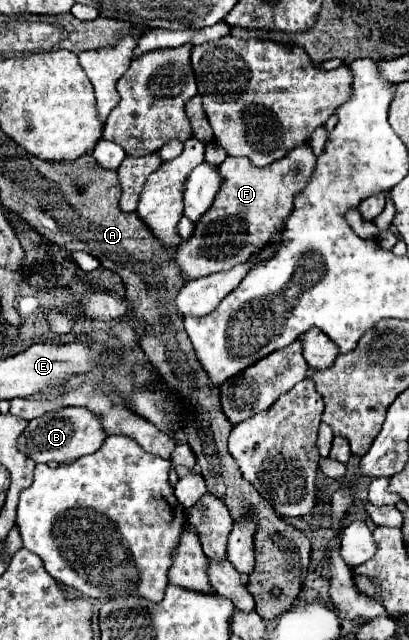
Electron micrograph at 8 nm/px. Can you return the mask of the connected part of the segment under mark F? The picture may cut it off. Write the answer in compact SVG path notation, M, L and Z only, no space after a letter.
M310 144L292 148L292 152L282 160L264 168L256 168L246 158L228 156L220 164L224 184L212 208L196 222L192 238L182 242L176 252L176 262L186 280L230 270L258 254L274 234L282 232L284 220L292 212L294 196L306 186L314 164L316 156Z

